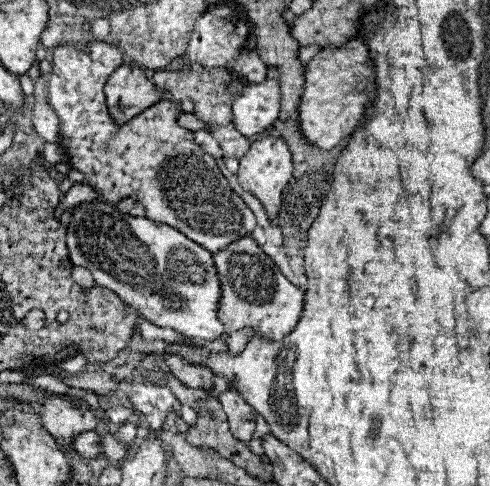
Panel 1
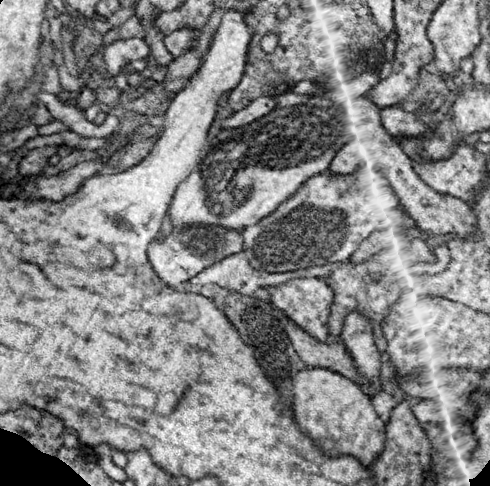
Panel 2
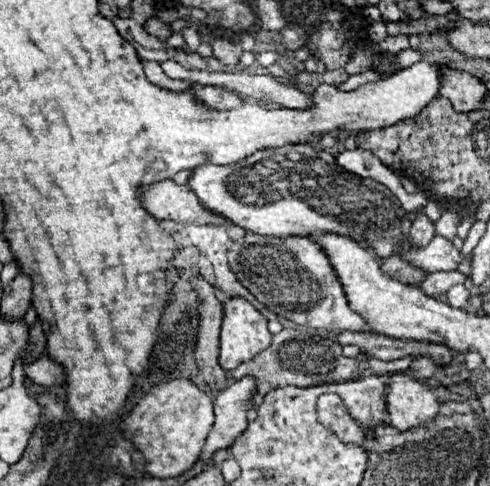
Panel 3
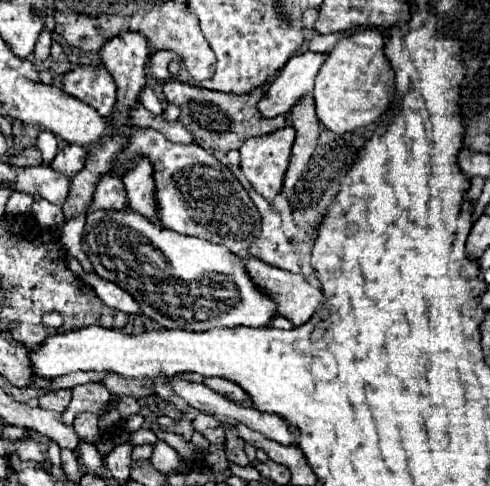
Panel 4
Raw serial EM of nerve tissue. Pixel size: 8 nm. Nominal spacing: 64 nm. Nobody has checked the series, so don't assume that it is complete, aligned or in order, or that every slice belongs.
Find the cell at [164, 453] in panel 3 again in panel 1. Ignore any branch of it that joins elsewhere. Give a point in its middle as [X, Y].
[339, 83]

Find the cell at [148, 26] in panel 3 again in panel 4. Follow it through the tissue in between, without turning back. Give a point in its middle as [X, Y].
[270, 471]

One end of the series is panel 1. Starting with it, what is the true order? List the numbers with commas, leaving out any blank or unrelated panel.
1, 2, 4, 3

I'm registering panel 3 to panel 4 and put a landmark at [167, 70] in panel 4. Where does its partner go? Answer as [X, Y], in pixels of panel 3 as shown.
[360, 394]

